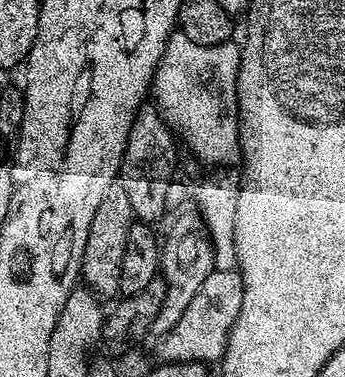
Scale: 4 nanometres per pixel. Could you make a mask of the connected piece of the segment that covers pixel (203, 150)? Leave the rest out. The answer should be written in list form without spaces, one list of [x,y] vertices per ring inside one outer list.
[[[179,31],[173,32],[164,49],[164,57],[156,69],[156,76],[150,90],[156,96],[155,108],[178,134],[179,140],[188,144],[188,149],[200,161],[208,165],[232,165],[241,160],[240,156],[240,118],[236,103],[236,80],[240,70],[239,44],[227,41],[221,45],[199,45]]]

